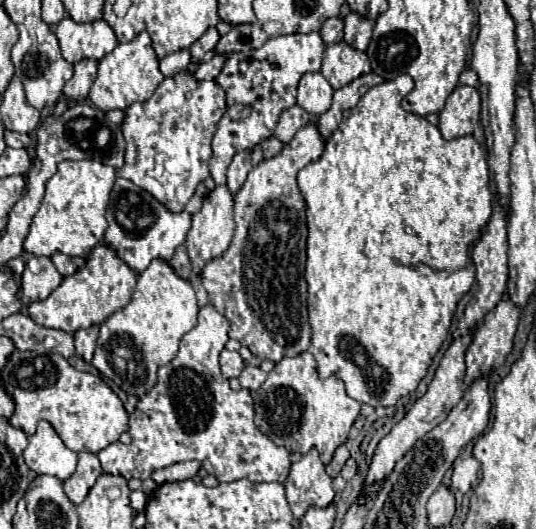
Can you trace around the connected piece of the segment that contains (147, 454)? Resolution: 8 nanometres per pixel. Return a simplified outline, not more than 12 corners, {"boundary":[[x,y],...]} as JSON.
{"boundary":[[199,309],[131,413],[105,473],[149,479],[197,459],[219,481],[285,483],[291,453],[255,427]]}

